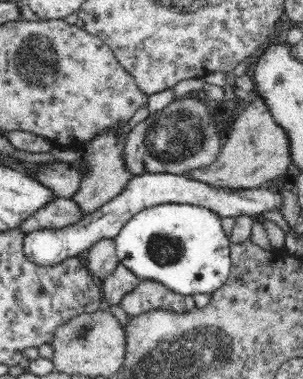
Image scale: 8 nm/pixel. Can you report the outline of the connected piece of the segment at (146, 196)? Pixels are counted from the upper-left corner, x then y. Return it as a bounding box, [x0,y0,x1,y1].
[23,174,283,266]

